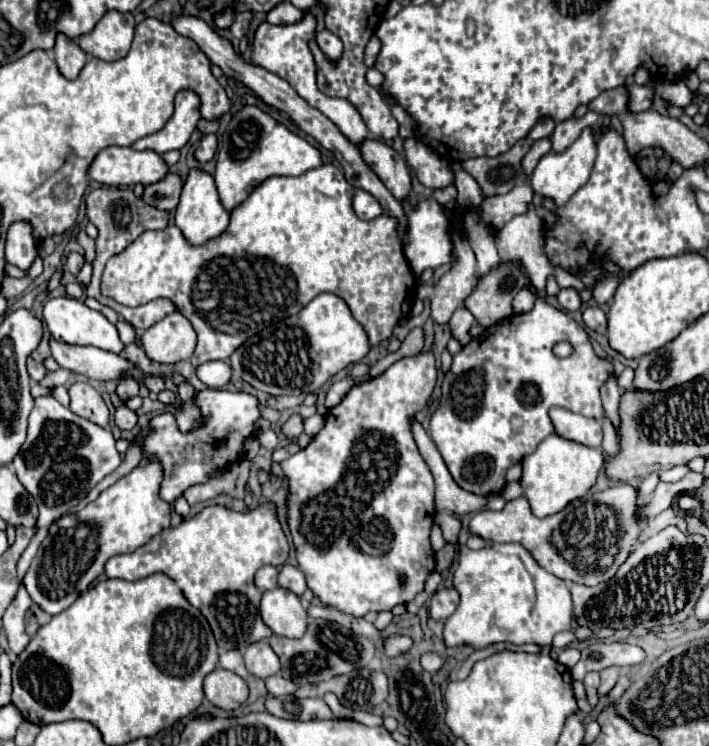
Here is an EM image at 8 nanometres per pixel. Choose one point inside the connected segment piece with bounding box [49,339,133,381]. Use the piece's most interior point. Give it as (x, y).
(97, 365)

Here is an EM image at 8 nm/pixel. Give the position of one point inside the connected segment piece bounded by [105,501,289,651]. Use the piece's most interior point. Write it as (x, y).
(213, 556)

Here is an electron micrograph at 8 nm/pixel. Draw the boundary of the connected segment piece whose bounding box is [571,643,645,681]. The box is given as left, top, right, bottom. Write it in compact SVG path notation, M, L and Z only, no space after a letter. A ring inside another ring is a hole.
M591 643L581 649L579 663L571 669L575 681L581 681L589 671L603 671L607 667L633 667L645 659L645 651L629 643Z

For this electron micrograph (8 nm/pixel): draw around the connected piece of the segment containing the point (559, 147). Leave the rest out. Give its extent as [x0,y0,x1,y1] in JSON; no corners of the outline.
[551,111,599,151]

